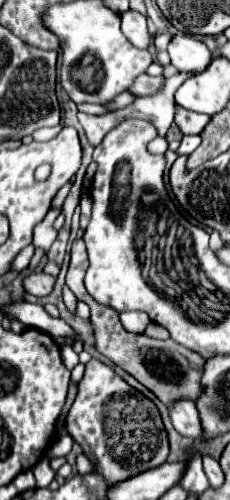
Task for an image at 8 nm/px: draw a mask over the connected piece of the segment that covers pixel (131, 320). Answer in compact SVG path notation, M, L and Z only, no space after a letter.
M124 312L124 314L119 314L119 318L124 328L134 333L144 333L150 323L148 314L144 312Z

